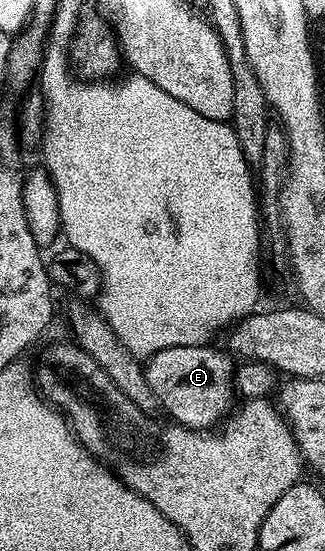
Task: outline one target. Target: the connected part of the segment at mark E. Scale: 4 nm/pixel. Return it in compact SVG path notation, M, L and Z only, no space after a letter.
M214 345L202 346L166 346L146 359L145 371L149 388L153 390L159 402L162 413L167 413L172 423L186 428L186 430L210 431L218 427L232 413L231 401L236 401L235 367L232 355L224 349L214 350Z

